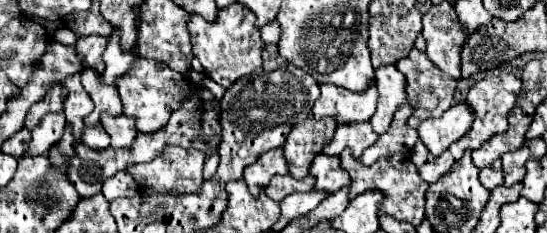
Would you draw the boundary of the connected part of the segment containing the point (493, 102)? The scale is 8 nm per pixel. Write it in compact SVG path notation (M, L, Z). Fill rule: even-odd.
M501 74L501 76L487 76L483 80L479 80L467 94L467 102L471 108L475 108L475 120L471 130L459 138L457 142L453 142L449 146L451 154L455 160L459 160L463 156L465 150L475 150L477 146L481 146L485 140L489 140L495 134L501 134L507 130L507 116L511 112L511 108L515 108L517 98L521 94L521 78L515 74Z

